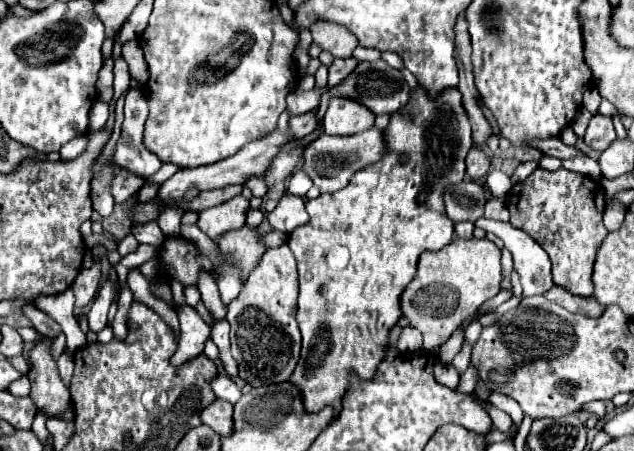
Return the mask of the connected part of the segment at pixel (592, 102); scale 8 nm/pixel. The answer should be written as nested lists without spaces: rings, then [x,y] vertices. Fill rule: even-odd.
[[[595,86],[592,87],[591,90],[587,90],[584,93],[582,102],[583,107],[585,107],[592,115],[595,115],[600,105],[600,97],[597,88]]]

